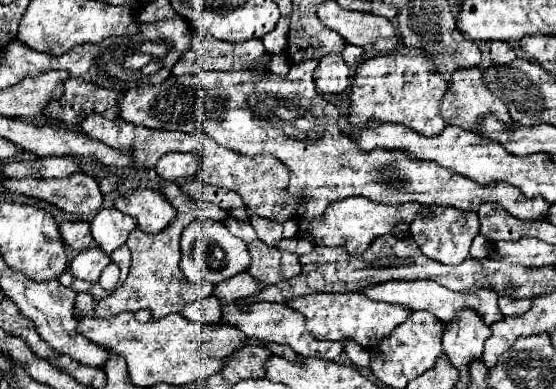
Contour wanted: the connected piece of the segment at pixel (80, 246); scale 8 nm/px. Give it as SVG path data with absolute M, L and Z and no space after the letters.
M67 220L67 222L59 224L59 232L61 232L65 244L77 252L87 250L93 244L89 222L69 222Z

